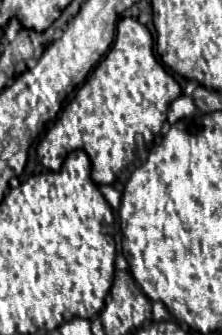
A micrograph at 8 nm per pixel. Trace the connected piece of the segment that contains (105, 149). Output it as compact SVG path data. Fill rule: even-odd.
M121 19L117 25L117 37L113 47L109 49L105 59L91 71L91 75L85 79L77 95L65 105L55 123L47 129L47 133L37 145L37 155L47 169L59 171L65 157L71 151L83 149L91 159L93 181L97 185L113 185L117 175L135 163L135 135L142 135L147 143L153 143L153 139L161 133L163 123L167 121L169 105L179 95L181 95L179 83L159 65L159 61L153 55L153 37L149 29L141 25L137 19Z

